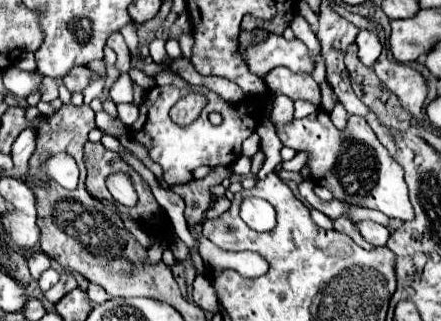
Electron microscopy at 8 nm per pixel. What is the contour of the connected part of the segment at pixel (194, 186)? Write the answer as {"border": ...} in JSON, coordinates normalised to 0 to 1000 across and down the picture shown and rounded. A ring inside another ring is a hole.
{"border":[[[490,523],[476,548],[458,561],[440,561],[435,573],[395,576],[395,598],[408,604],[422,629],[417,660],[422,660],[422,692],[431,710],[463,685],[467,654],[476,648],[476,629],[481,629],[476,586],[490,573],[503,573],[503,561],[517,548],[522,548],[522,523]]]}

